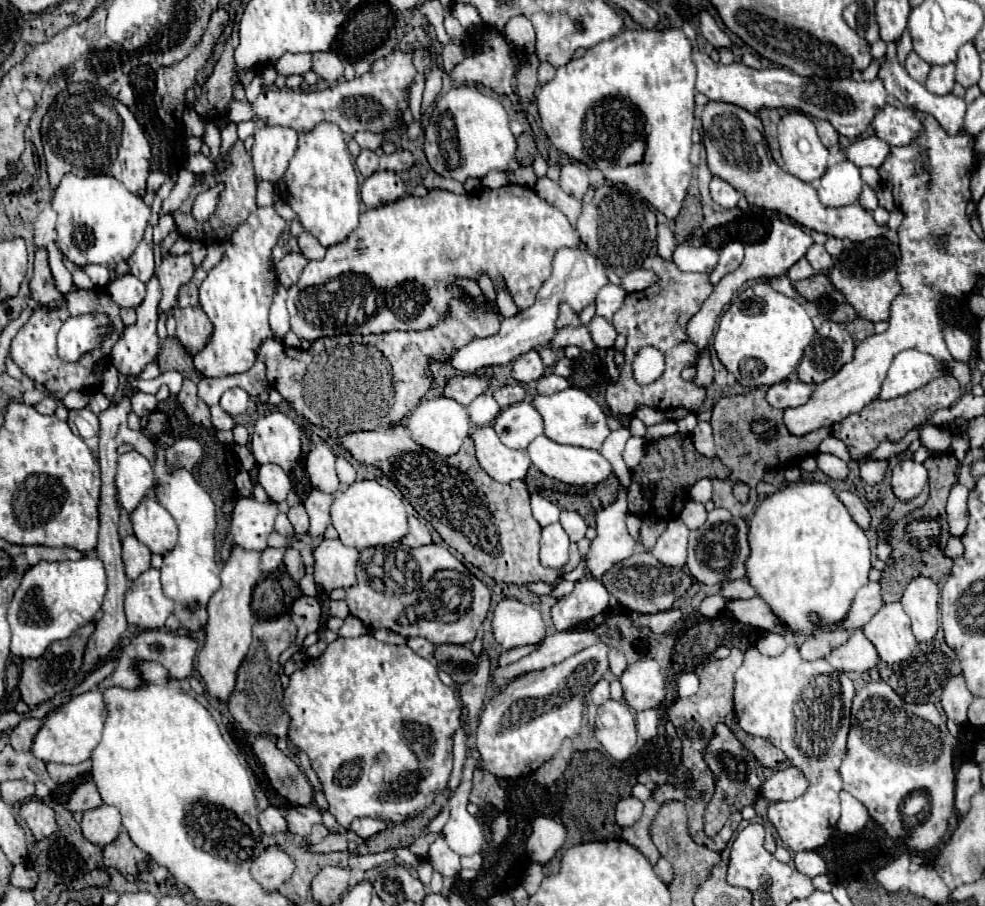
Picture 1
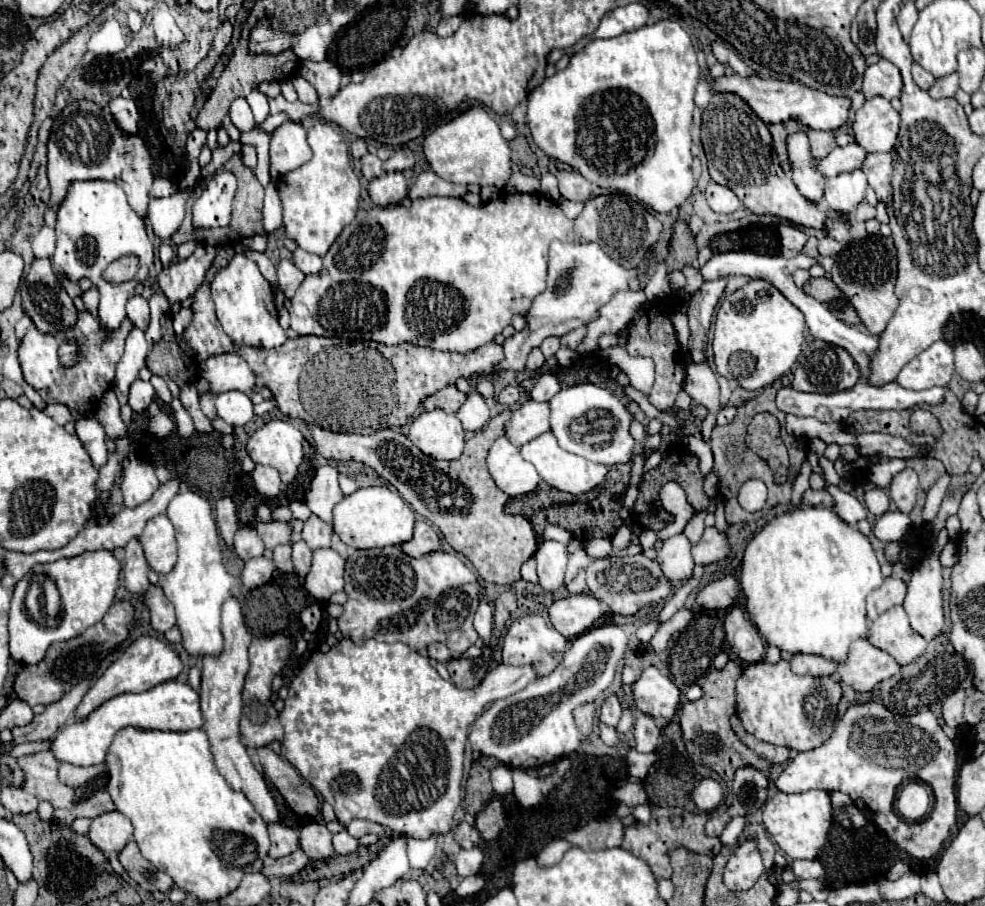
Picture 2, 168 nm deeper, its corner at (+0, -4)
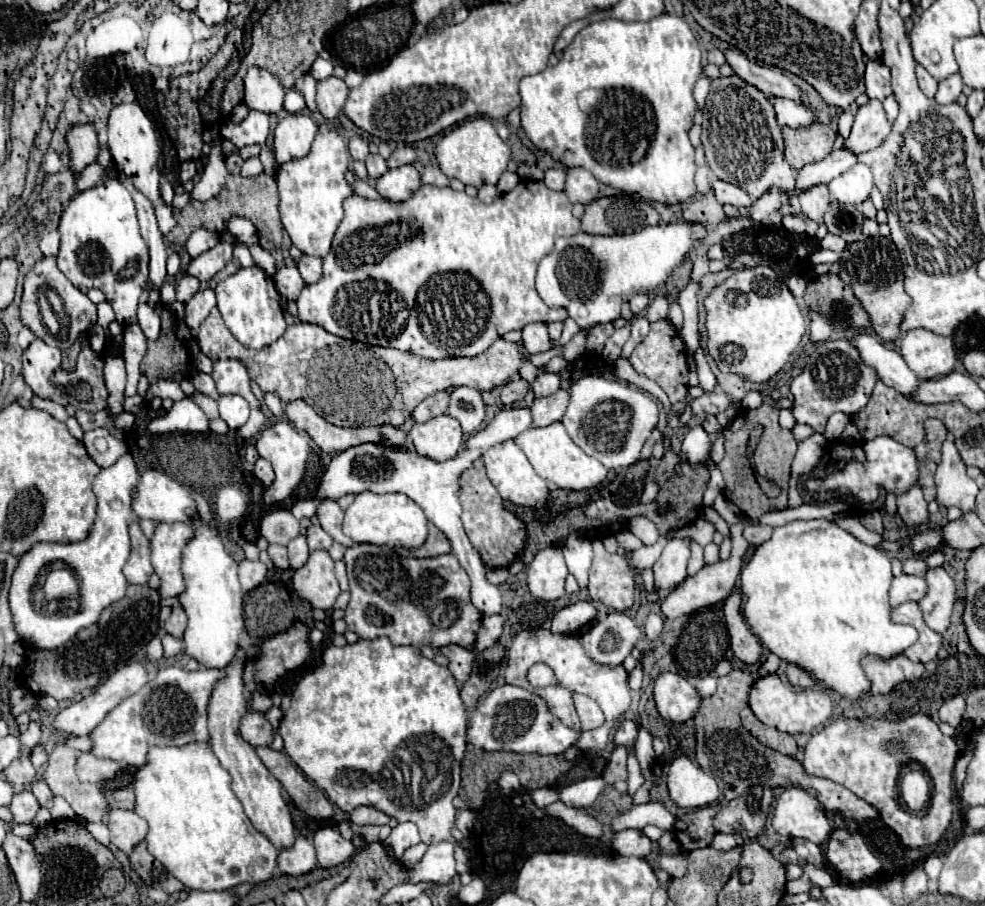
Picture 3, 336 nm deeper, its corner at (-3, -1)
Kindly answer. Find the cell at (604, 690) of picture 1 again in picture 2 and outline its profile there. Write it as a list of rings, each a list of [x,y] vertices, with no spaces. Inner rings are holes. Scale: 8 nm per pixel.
[[[609,694],[605,700],[603,700],[603,706],[601,706],[601,722],[615,728],[619,724],[619,718],[621,718],[621,706],[619,706],[619,700],[615,694]]]

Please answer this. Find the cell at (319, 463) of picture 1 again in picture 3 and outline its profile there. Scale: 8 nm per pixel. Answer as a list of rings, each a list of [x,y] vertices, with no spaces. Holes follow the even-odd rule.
[[[320,499],[318,503],[318,509],[316,509],[316,517],[318,517],[318,523],[322,525],[322,529],[336,541],[336,543],[342,543],[346,547],[350,547],[354,541],[350,541],[344,533],[342,533],[342,517],[344,517],[344,511],[340,509],[338,501],[334,499]]]

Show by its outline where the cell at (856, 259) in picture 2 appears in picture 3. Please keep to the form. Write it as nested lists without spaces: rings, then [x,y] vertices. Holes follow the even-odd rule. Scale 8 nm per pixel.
[[[864,237],[842,251],[840,259],[840,279],[848,283],[854,295],[860,299],[862,307],[870,315],[874,331],[884,341],[896,341],[900,337],[900,321],[902,313],[910,305],[910,297],[904,293],[904,271],[902,259],[892,239],[886,237]],[[896,267],[896,273],[894,273]]]

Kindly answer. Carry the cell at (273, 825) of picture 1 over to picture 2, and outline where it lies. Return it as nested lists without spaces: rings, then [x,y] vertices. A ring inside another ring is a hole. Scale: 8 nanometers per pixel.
[[[269,824],[267,830],[271,836],[271,858],[283,858],[299,850],[299,834],[293,828],[287,828],[283,824]]]

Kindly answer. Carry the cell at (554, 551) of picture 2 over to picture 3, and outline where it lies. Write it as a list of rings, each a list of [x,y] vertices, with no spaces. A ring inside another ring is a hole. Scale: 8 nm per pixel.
[[[560,547],[542,549],[534,561],[526,567],[528,589],[538,599],[560,599],[564,591],[564,581],[568,577],[568,567]]]

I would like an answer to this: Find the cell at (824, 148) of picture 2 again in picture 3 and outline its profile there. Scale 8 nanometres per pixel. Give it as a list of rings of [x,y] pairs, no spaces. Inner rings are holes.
[[[818,121],[796,131],[784,127],[782,135],[786,141],[786,161],[796,171],[802,169],[806,163],[814,163],[826,157],[832,151],[836,139],[836,133],[828,125]]]

